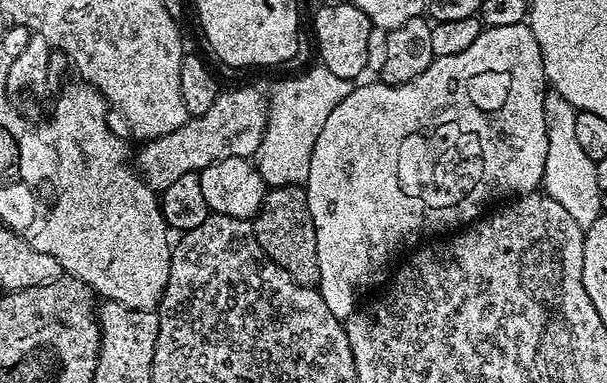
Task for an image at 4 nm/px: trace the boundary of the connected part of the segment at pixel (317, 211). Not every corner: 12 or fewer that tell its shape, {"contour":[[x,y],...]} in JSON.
{"contour":[[498,48],[359,83],[304,187],[343,322],[405,244],[541,185],[548,81]]}

